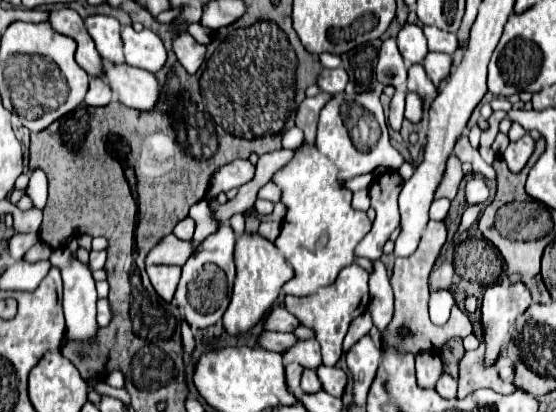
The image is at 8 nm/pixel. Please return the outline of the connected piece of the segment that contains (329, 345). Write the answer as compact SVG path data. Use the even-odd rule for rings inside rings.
M352 263L340 271L338 279L332 285L320 287L316 293L308 297L286 295L284 303L286 303L286 309L300 319L302 325L312 327L316 331L316 339L322 345L322 361L332 367L342 355L342 341L348 331L348 325L352 323L354 317L362 315L368 309L368 303L370 303L368 271L362 269L358 263Z

